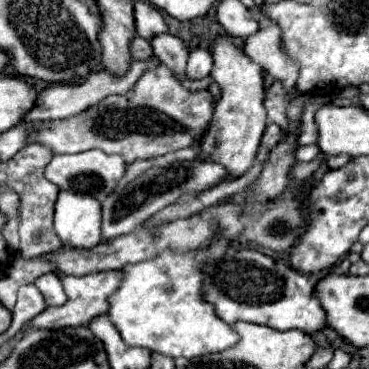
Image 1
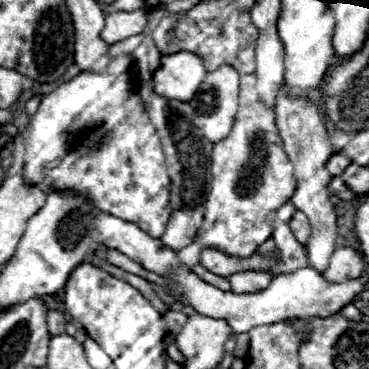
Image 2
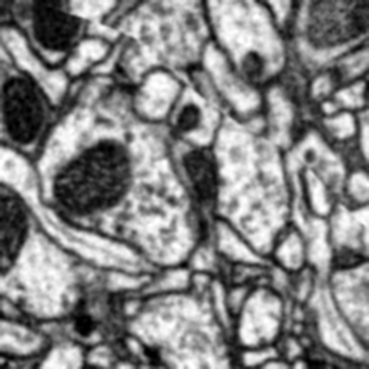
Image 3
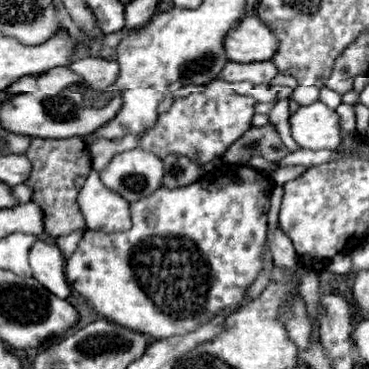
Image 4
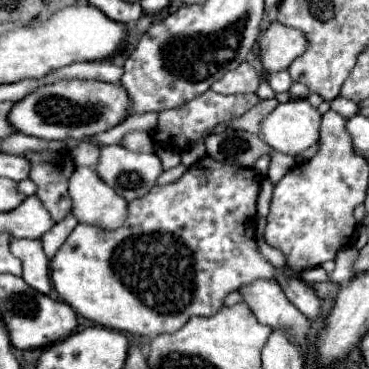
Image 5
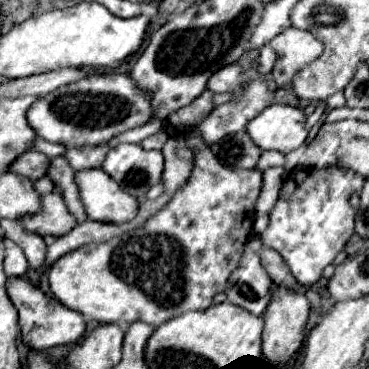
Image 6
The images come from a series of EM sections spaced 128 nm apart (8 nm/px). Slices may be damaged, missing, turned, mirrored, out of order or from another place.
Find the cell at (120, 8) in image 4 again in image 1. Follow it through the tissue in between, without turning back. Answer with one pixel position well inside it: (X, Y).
(149, 22)

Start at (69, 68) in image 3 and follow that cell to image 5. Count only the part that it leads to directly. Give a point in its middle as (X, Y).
(36, 266)

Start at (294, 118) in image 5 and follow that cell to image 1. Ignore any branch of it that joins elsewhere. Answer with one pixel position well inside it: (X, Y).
(348, 130)

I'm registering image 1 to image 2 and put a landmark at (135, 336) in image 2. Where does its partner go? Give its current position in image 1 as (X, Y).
(344, 196)

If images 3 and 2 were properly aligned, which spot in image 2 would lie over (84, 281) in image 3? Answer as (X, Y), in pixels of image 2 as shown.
(51, 232)

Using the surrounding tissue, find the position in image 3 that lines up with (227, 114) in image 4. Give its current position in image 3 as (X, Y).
(266, 213)

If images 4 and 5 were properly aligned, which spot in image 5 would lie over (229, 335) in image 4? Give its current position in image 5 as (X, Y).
(216, 336)

